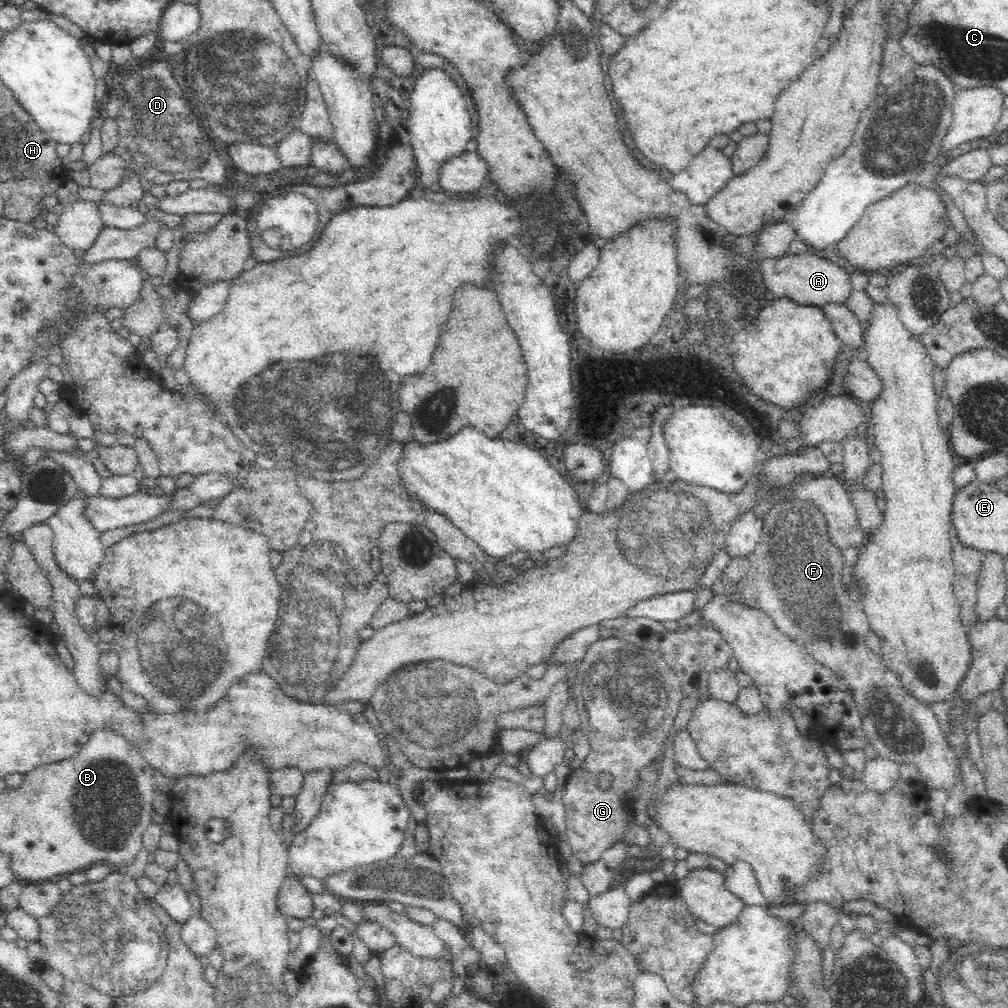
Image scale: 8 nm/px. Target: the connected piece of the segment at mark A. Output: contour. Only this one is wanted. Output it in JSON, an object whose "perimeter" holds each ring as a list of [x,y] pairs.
{"perimeter":[[[814,250],[803,254],[784,254],[782,257],[755,261],[758,273],[762,275],[770,294],[787,297],[802,306],[819,306],[828,302],[845,303],[851,294],[851,283],[847,272],[832,260],[826,260]]]}

